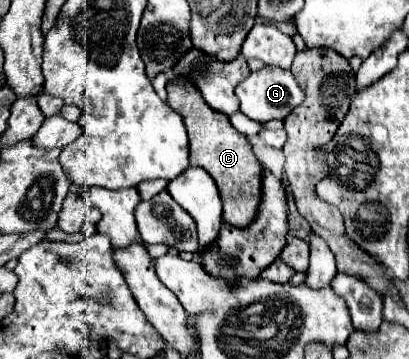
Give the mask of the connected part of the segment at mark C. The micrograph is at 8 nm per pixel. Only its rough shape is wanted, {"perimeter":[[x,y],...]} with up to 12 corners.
{"perimeter":[[184,79],[166,85],[190,165],[216,181],[222,219],[248,227],[262,165],[224,113]]}

